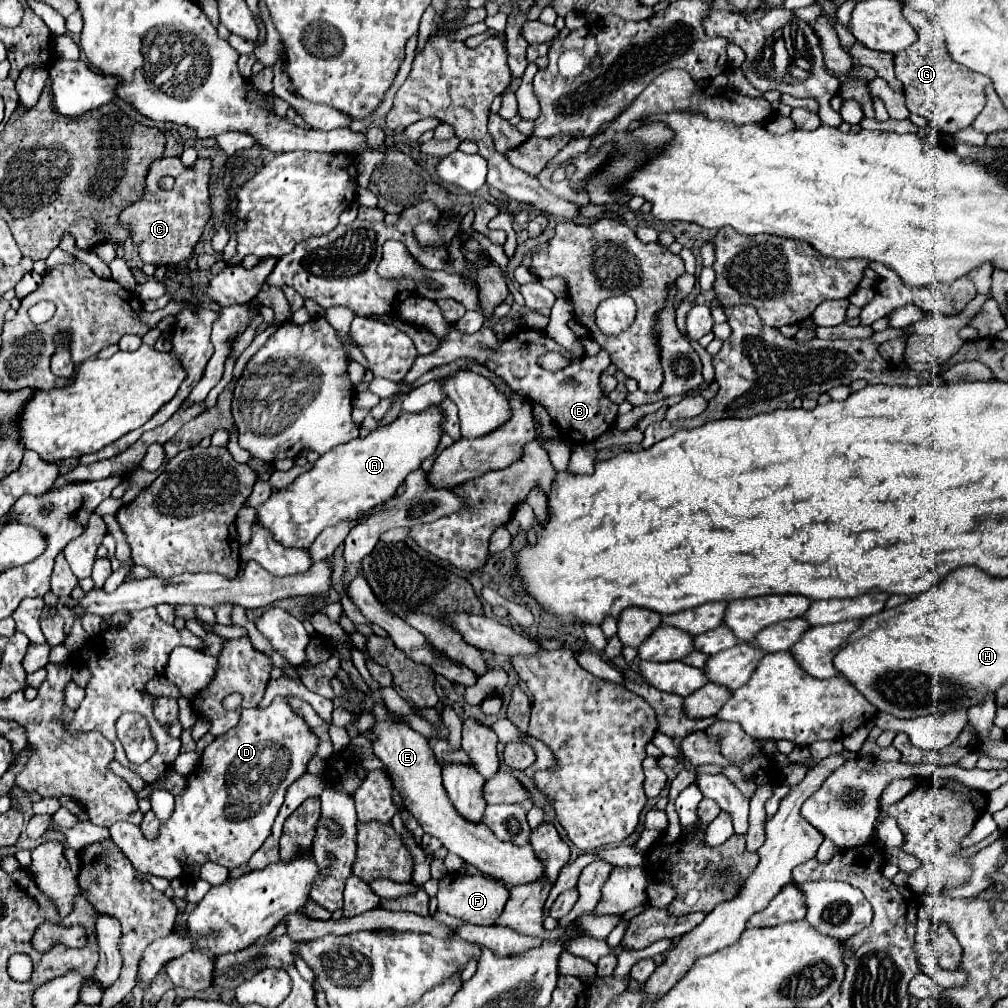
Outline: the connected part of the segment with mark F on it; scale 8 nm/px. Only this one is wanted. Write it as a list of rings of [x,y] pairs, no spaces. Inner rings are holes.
[[[446,874],[440,880],[440,888],[438,888],[438,910],[460,918],[462,922],[468,924],[482,924],[482,926],[492,926],[500,912],[504,910],[504,904],[508,900],[508,890],[504,884],[492,882],[488,878],[482,876],[462,876],[462,874]]]

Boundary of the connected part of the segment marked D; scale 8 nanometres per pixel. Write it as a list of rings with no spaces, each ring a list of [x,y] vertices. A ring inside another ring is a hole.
[[[276,696],[268,708],[248,708],[241,711],[240,722],[228,730],[224,736],[218,736],[210,746],[206,746],[200,766],[188,776],[188,788],[182,796],[176,798],[174,814],[168,822],[162,822],[160,834],[156,840],[146,840],[136,824],[116,822],[110,826],[110,836],[116,846],[134,862],[142,862],[152,854],[152,864],[132,864],[142,874],[162,876],[166,880],[182,878],[196,880],[200,864],[212,860],[226,868],[236,868],[246,864],[252,854],[264,844],[270,836],[274,818],[284,802],[286,788],[306,772],[306,764],[316,756],[320,738],[308,728],[302,716],[292,712],[288,696]]]

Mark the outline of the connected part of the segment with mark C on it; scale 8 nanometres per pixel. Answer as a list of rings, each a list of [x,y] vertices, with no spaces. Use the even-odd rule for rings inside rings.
[[[158,158],[150,164],[142,198],[128,204],[120,212],[120,226],[130,230],[132,242],[142,262],[170,266],[188,260],[192,256],[192,250],[198,238],[202,236],[208,218],[212,216],[208,194],[210,174],[212,174],[210,158],[198,158],[192,166],[184,166],[180,158]],[[162,176],[176,178],[172,190],[166,192],[158,186],[158,180]]]

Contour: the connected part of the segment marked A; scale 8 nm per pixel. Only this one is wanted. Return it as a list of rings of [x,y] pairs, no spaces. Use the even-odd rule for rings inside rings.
[[[432,404],[418,414],[402,412],[392,424],[372,430],[368,436],[354,438],[320,456],[314,466],[300,474],[290,486],[274,492],[260,508],[258,520],[284,546],[310,548],[314,538],[328,526],[342,520],[356,522],[366,512],[382,506],[402,486],[408,472],[432,456],[444,432],[440,432],[440,406]]]

